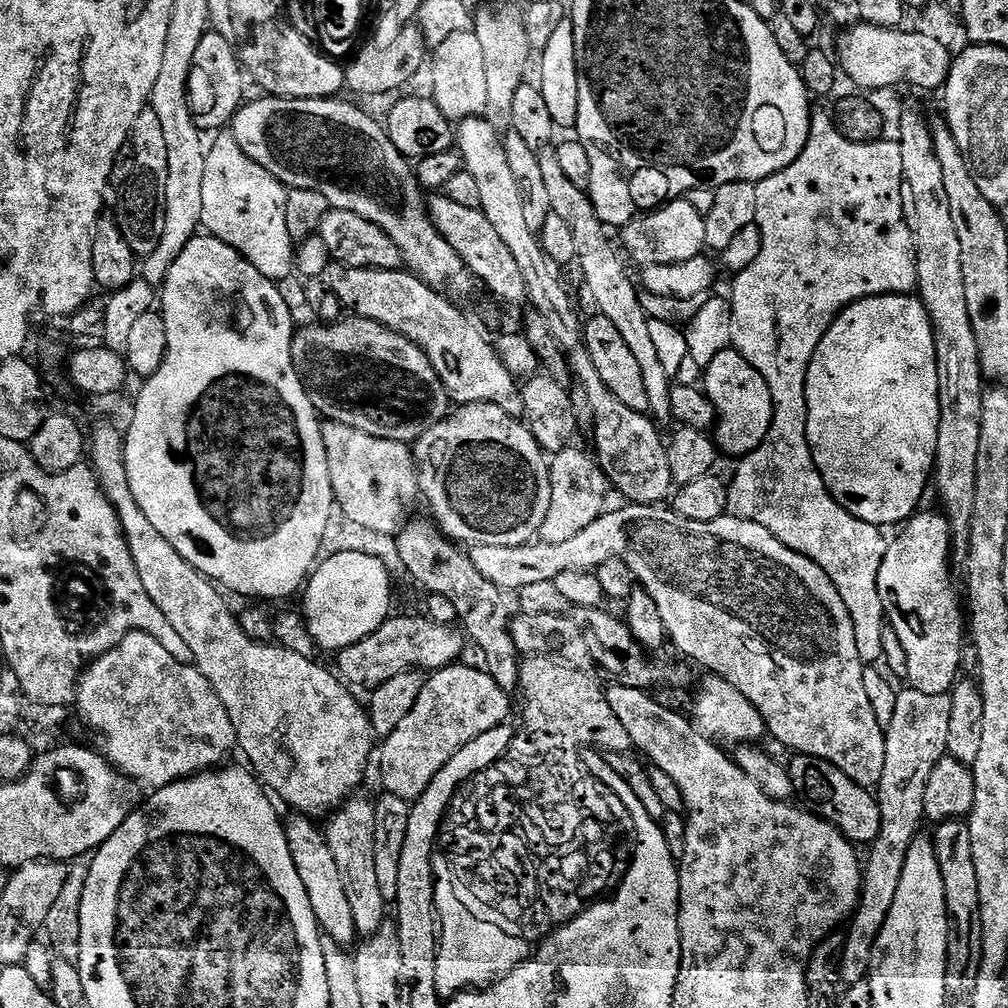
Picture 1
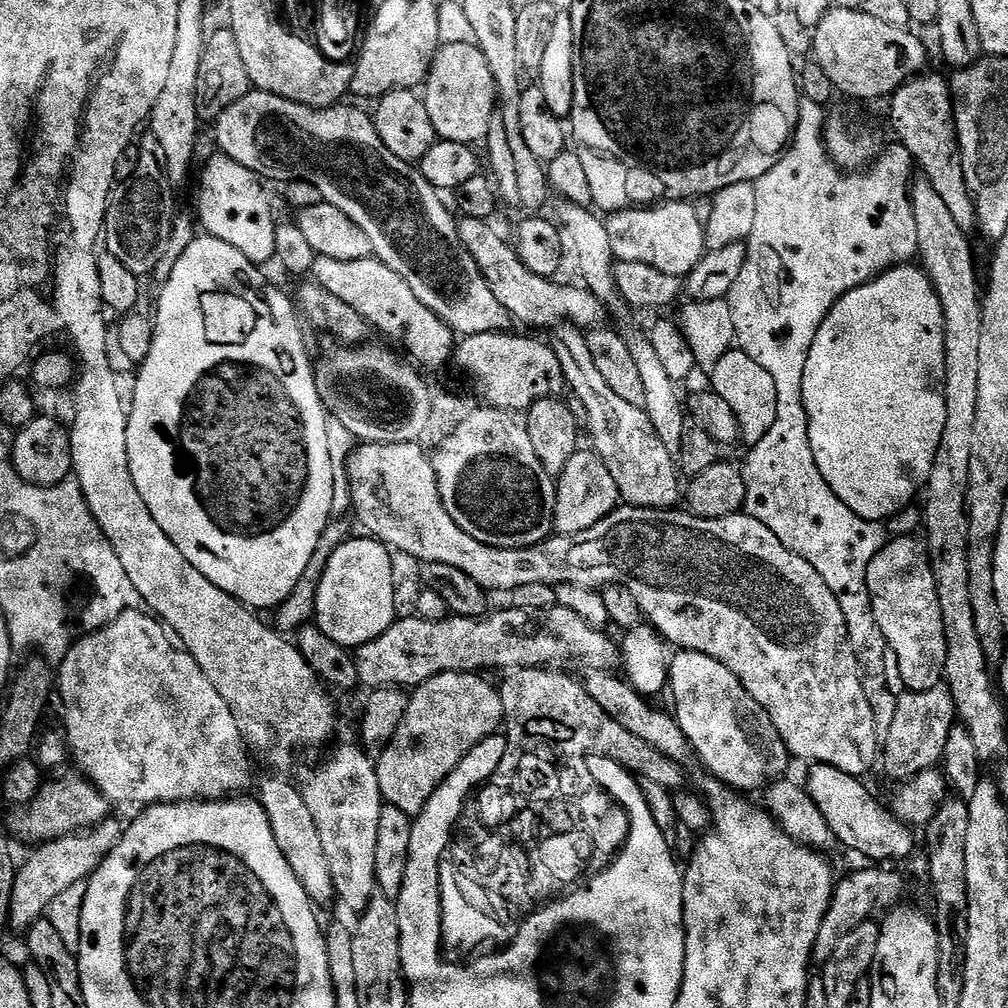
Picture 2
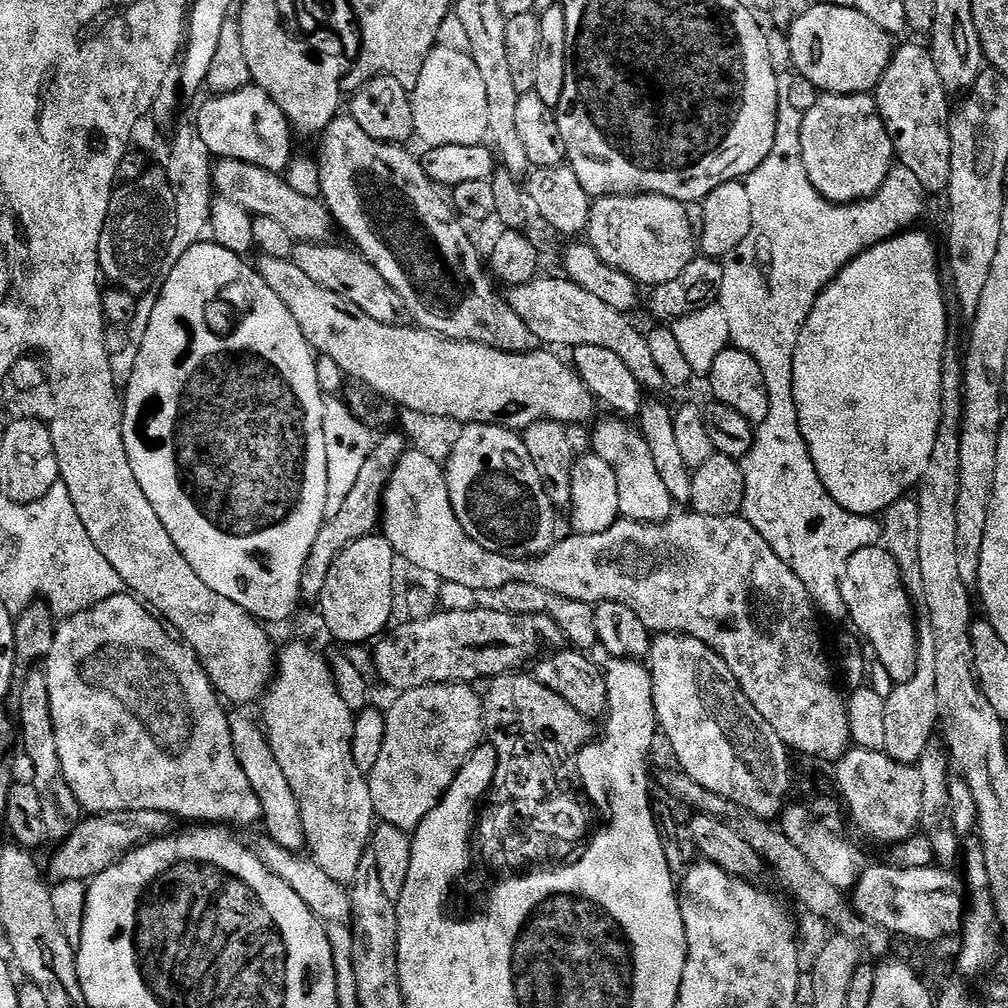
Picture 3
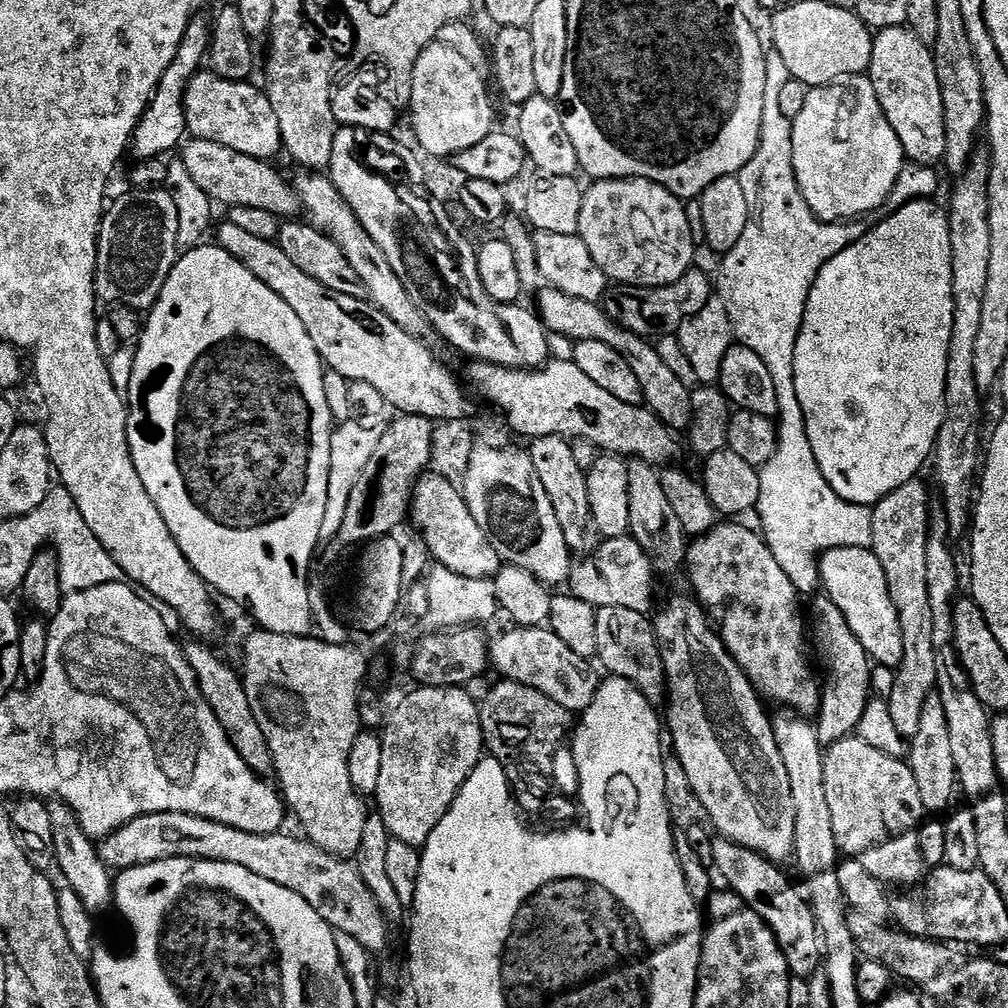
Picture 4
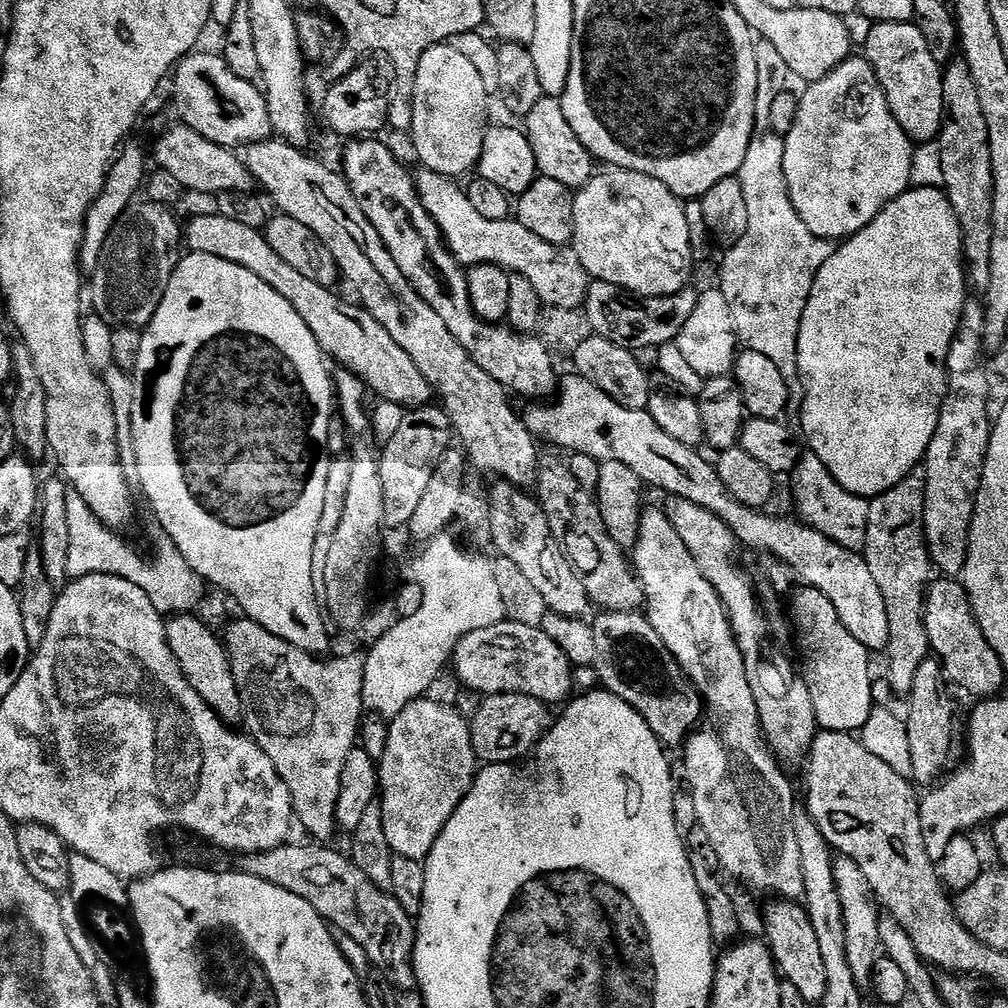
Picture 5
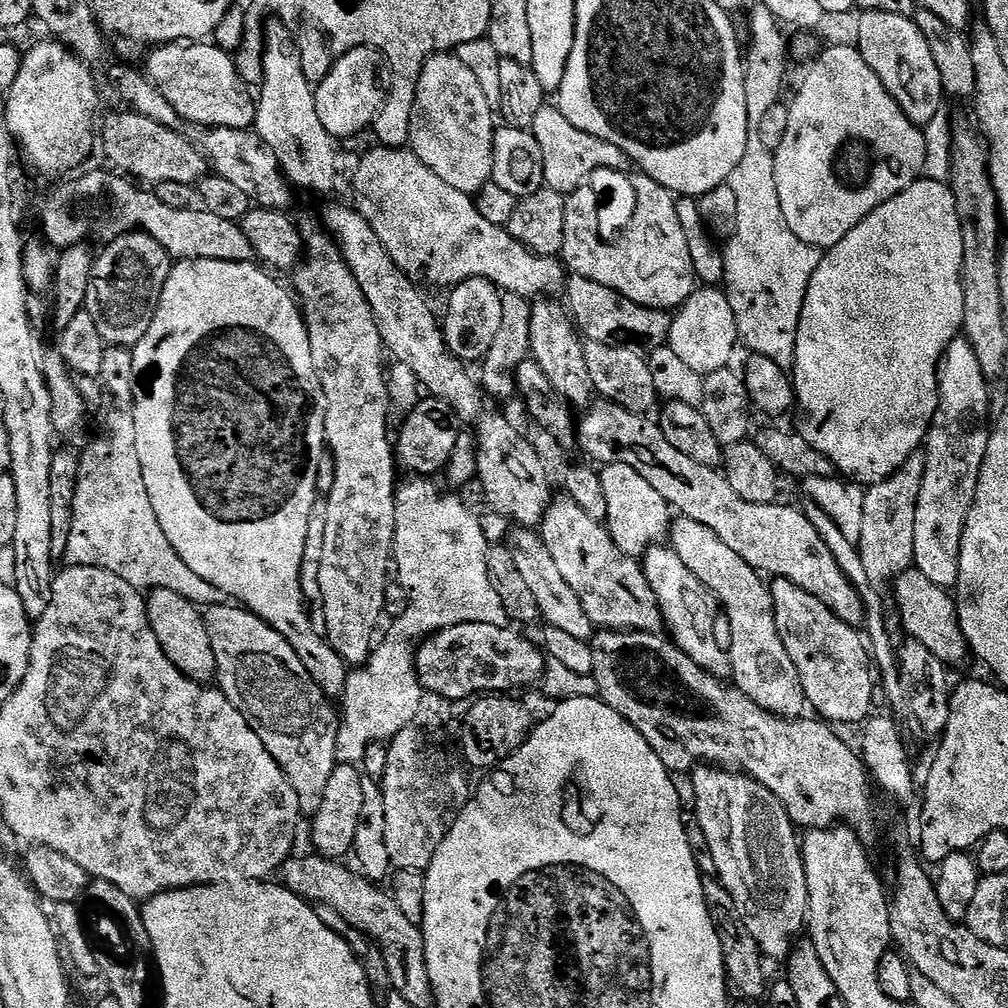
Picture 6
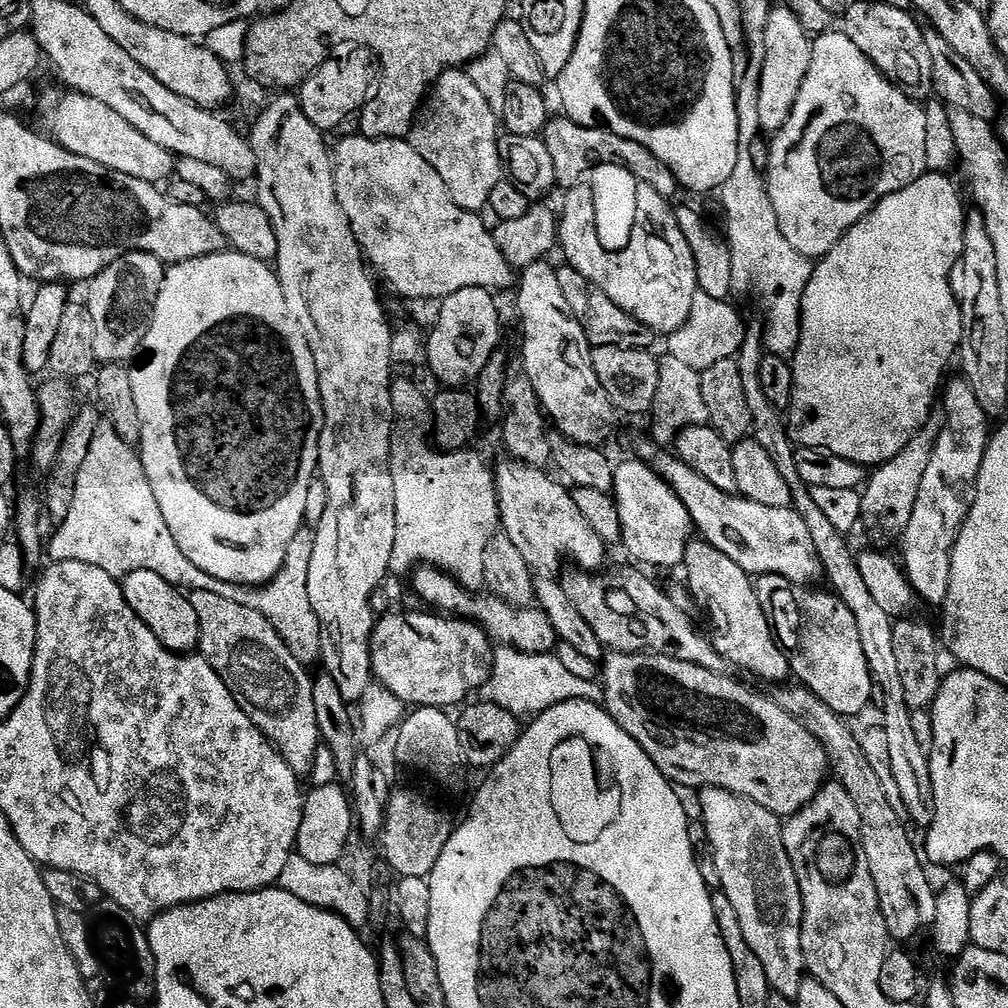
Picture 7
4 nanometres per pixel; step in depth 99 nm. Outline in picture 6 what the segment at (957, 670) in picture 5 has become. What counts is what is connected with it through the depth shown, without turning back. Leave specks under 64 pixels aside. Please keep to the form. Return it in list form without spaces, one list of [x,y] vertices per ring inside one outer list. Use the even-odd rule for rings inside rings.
[[[914,566],[907,568],[901,576],[896,577],[895,588],[896,608],[900,611],[900,620],[908,631],[907,635],[911,639],[922,642],[922,646],[926,646],[926,650],[930,650],[930,654],[934,654],[934,658],[938,658],[946,666],[962,663],[968,643],[964,631],[960,628],[953,593],[930,582],[930,578],[926,578],[926,574],[922,574]]]

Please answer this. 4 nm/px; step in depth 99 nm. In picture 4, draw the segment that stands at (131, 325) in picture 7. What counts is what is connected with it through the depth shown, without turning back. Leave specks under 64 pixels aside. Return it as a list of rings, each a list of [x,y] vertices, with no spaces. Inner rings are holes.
[[[164,188],[128,190],[125,196],[114,200],[100,222],[100,246],[96,253],[96,294],[103,303],[105,300],[111,306],[132,308],[144,314],[158,302],[162,286],[166,286],[166,278],[178,259],[178,209],[174,198]]]

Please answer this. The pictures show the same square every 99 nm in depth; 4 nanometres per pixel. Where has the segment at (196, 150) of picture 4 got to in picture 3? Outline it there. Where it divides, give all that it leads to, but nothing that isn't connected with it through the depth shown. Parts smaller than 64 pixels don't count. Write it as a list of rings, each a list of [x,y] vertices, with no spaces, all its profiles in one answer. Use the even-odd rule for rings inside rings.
[[[217,159],[212,176],[217,193],[223,197],[237,200],[243,208],[252,213],[253,217],[274,218],[274,222],[279,222],[282,226],[286,226],[286,230],[290,230],[293,241],[305,244],[323,244],[331,237],[328,235],[331,234],[332,228],[334,229],[334,221],[331,212],[328,211],[328,205],[324,203],[323,199],[306,198],[306,194],[295,192],[294,186],[290,186],[281,173],[262,170],[262,166],[254,166],[250,162],[242,162],[241,160]]]

